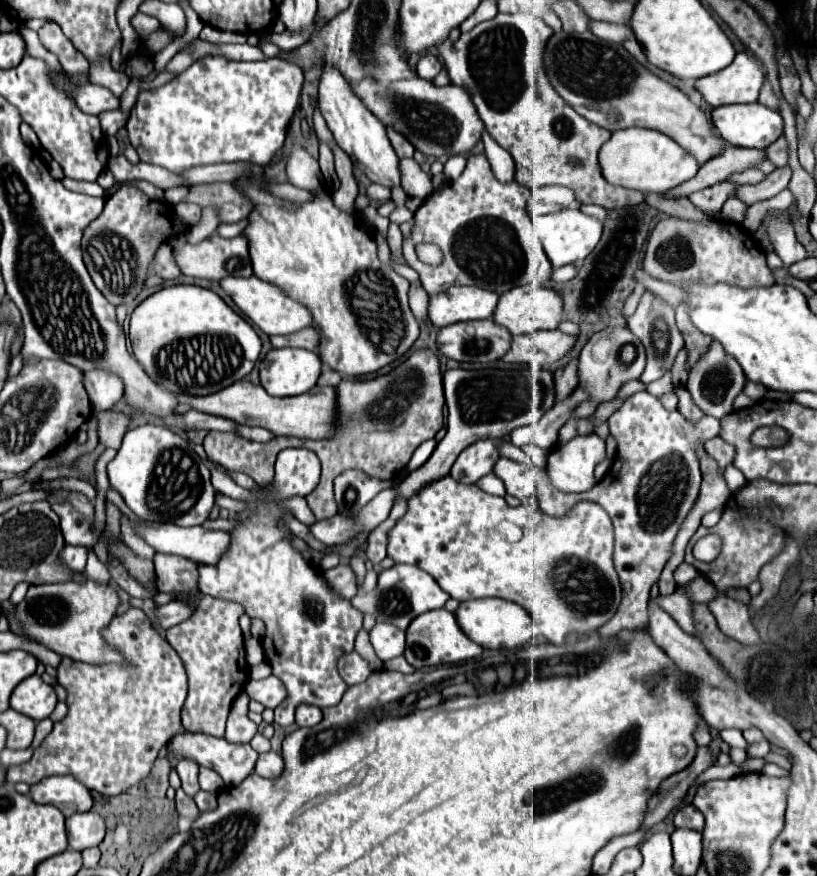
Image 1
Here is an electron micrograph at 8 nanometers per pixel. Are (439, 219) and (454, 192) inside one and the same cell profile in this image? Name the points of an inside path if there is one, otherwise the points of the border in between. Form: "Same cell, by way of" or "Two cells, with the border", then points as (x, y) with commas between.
Same cell, by way of (444, 204)

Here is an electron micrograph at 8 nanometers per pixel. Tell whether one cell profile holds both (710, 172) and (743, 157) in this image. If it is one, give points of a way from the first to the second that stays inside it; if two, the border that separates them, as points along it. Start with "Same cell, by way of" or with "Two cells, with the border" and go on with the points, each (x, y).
Same cell, by way of (725, 165)

